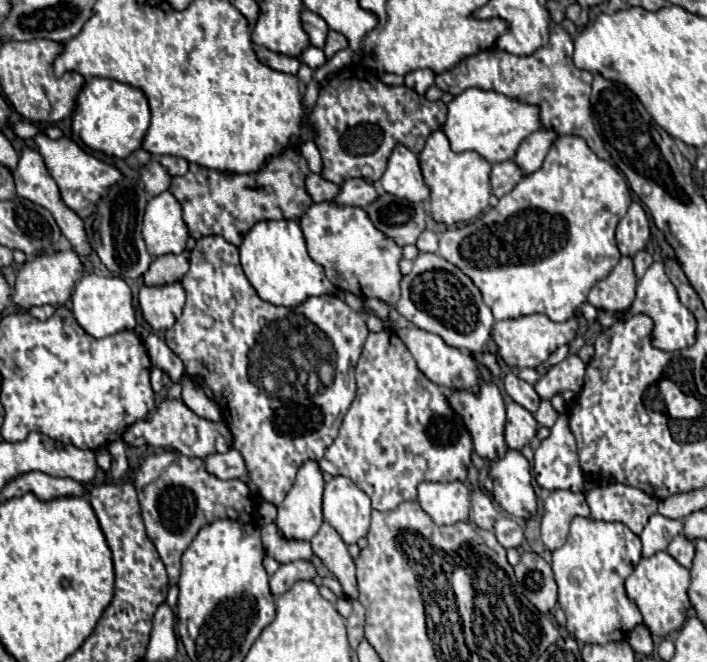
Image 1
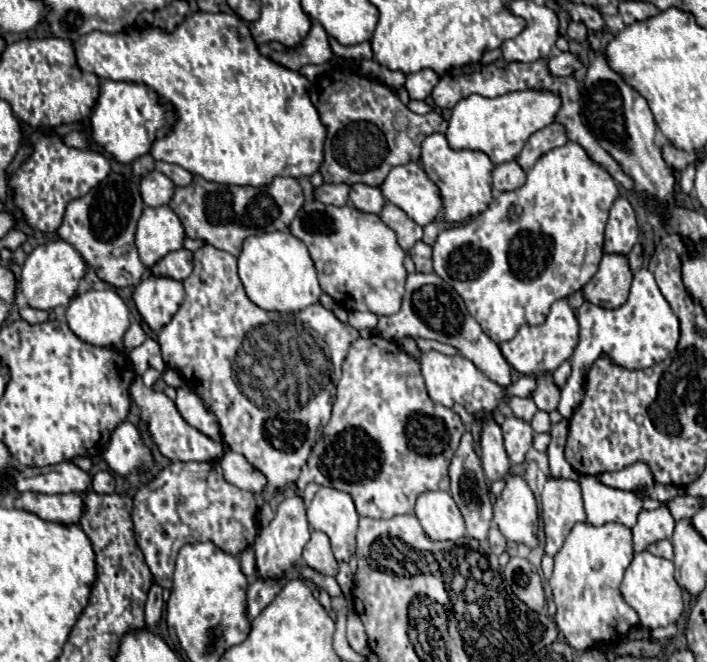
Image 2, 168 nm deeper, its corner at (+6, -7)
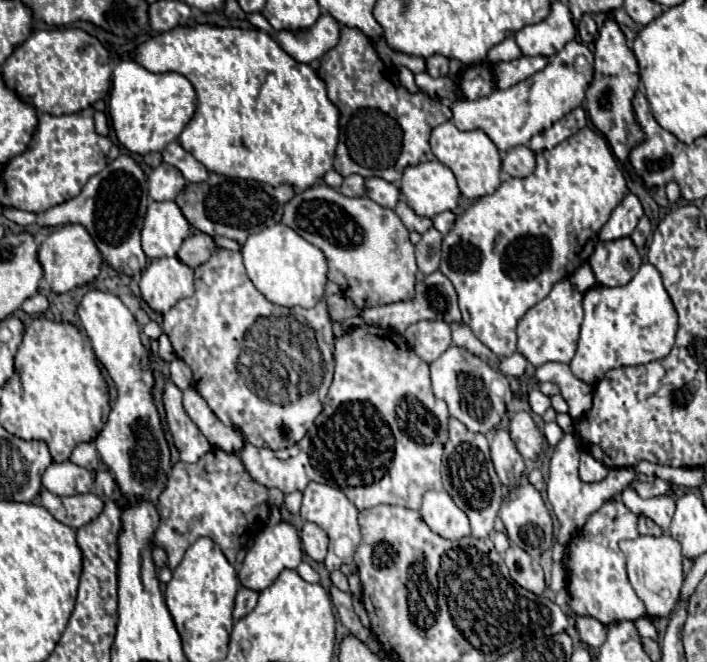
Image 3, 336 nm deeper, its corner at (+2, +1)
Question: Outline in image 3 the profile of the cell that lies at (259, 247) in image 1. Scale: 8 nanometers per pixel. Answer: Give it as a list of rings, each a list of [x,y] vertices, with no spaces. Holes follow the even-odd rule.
[[[284,223],[250,235],[242,247],[242,255],[250,281],[274,305],[314,307],[324,297],[324,285],[328,281],[324,253]]]

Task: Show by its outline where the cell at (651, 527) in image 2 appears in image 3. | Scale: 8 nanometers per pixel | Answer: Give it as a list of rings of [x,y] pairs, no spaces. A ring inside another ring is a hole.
[[[630,487],[622,493],[622,501],[632,513],[648,517],[656,525],[660,525],[664,531],[668,531],[670,521],[672,521],[672,511],[676,511],[676,503],[672,497],[664,495],[664,497],[640,499],[640,495],[636,495],[636,491],[632,491],[632,487]]]

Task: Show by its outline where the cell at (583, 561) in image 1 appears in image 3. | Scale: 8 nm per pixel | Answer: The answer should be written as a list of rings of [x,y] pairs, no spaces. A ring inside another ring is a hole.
[[[606,501],[588,517],[584,527],[566,545],[562,565],[568,573],[568,605],[572,617],[594,617],[600,623],[618,623],[620,619],[636,621],[646,615],[644,603],[638,599],[626,577],[626,555],[620,551],[620,541],[638,537],[638,515],[628,511],[622,501]]]

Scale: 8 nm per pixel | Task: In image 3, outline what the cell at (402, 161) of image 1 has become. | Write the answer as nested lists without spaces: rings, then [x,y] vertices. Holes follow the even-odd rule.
[[[424,161],[404,169],[400,191],[420,217],[434,217],[456,207],[460,191],[454,173],[440,161]]]

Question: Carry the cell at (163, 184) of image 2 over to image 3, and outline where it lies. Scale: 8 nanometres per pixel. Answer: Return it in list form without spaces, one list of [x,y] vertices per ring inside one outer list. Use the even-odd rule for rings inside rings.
[[[160,163],[148,177],[148,191],[150,197],[156,201],[174,199],[186,185],[186,179],[180,171],[168,163]]]

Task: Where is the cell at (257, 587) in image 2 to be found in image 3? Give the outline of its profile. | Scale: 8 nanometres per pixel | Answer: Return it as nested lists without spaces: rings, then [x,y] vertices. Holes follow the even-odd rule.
[[[240,587],[238,595],[236,595],[236,605],[234,605],[234,619],[248,615],[256,607],[258,595],[260,595],[258,591],[252,591],[248,587]]]

